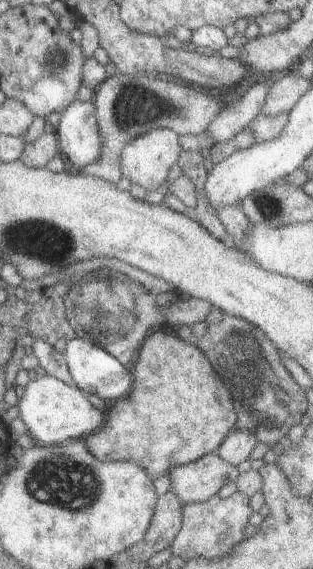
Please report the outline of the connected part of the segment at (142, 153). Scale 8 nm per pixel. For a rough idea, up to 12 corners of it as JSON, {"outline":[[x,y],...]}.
{"outline":[[164,128],[129,140],[119,158],[131,185],[155,190],[176,164],[178,134]]}

